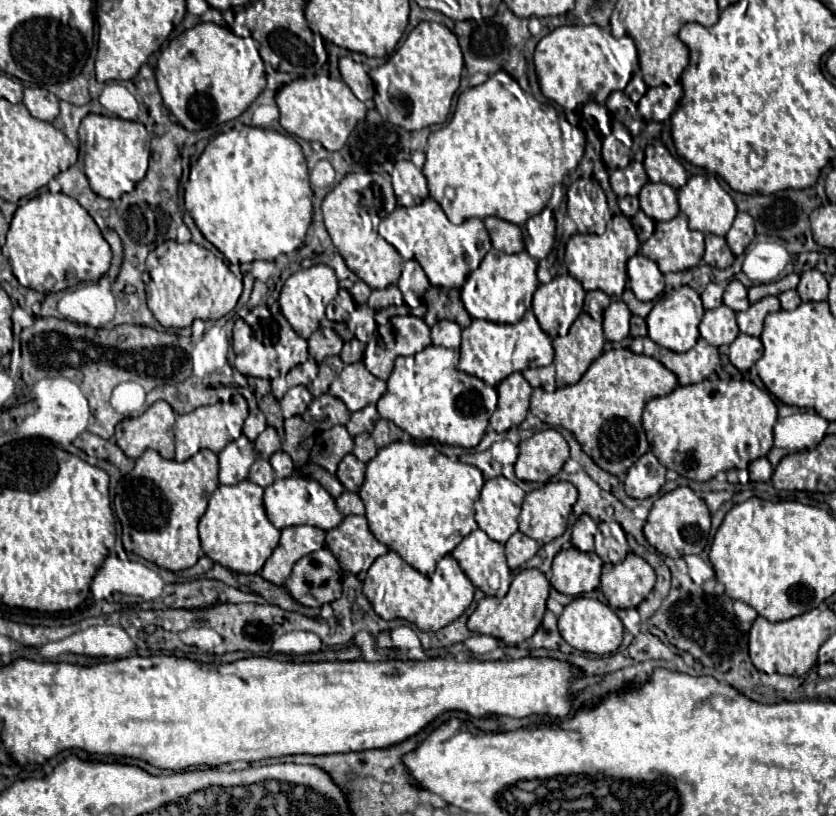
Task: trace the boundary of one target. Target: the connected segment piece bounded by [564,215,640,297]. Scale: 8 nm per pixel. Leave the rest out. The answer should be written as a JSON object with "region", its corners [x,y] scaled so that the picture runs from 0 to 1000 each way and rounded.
{"region":[[[739,263],[732,268],[732,283],[737,288],[737,293],[742,295],[742,305],[737,303],[725,303],[725,286],[722,288],[684,288],[682,295],[677,298],[677,313],[675,313],[675,322],[682,332],[684,339],[689,339],[701,357],[708,357],[708,354],[718,354],[722,357],[725,362],[734,362],[734,364],[742,364],[744,357],[749,354],[749,344],[751,344],[751,337],[749,337],[749,320],[763,310],[763,290],[761,286],[756,283],[756,276],[751,271],[751,266],[746,263]]]}

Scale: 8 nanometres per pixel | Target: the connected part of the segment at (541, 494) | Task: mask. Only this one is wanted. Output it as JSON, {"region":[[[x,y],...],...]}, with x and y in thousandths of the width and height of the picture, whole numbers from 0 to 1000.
{"region":[[[658,589],[627,609],[622,626],[622,651],[646,665],[675,656],[679,631],[689,616],[689,599],[679,589]]]}

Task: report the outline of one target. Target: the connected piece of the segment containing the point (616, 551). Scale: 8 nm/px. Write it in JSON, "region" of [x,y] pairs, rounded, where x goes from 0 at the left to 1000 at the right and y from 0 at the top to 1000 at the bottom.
{"region":[[[722,640],[717,642],[715,659],[711,658],[712,676],[722,690],[740,690],[751,678],[750,661],[742,661],[744,653],[737,651],[737,641]]]}

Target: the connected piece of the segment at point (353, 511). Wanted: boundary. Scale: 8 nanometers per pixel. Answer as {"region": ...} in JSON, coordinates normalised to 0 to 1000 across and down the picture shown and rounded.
{"region":[[[411,602],[411,604],[402,612],[402,619],[404,619],[404,624],[407,624],[409,631],[435,631],[435,616],[433,616],[433,612],[428,609],[428,604]]]}

